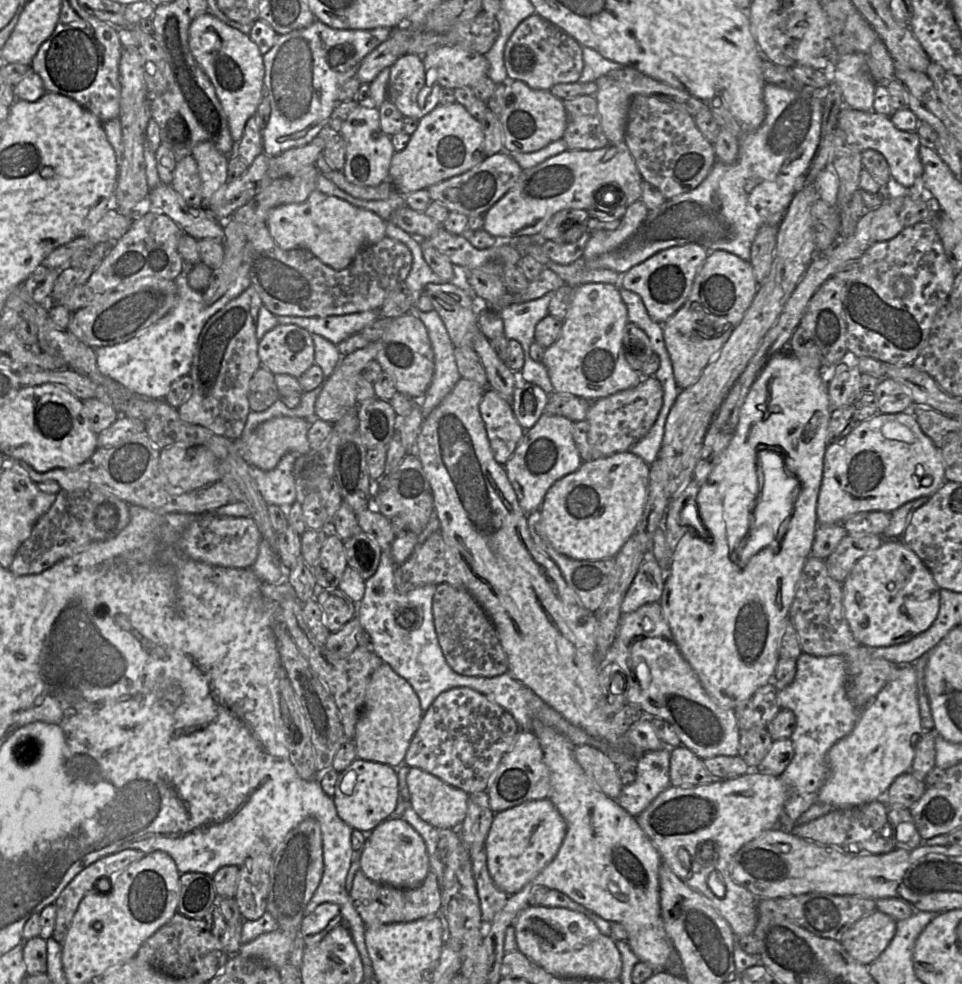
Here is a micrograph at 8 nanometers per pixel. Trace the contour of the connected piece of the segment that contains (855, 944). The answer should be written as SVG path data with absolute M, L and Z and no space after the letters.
M876 909L856 921L839 942L856 962L869 966L892 940L896 925L891 916Z

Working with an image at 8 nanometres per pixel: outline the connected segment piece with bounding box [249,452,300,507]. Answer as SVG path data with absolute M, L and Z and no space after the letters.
M296 452L286 454L270 471L263 471L255 466L249 467L249 474L255 480L267 505L292 506L298 500L293 469L299 456Z

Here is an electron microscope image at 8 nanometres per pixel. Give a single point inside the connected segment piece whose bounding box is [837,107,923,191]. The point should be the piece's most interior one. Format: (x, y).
(866, 130)

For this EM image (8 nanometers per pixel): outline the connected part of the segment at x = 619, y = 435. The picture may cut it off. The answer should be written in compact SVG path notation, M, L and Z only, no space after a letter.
M653 376L643 377L633 388L589 402L586 422L589 425L588 442L592 460L629 451L630 447L649 432L662 405L663 388Z

